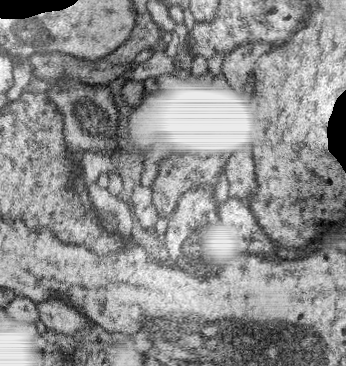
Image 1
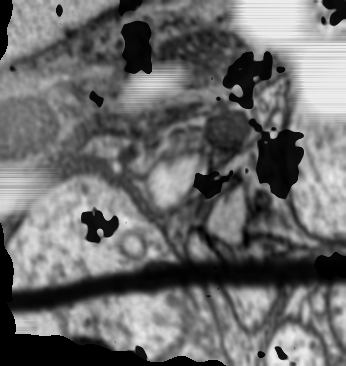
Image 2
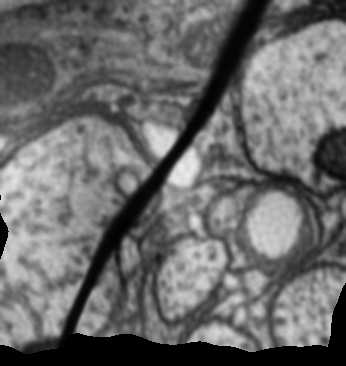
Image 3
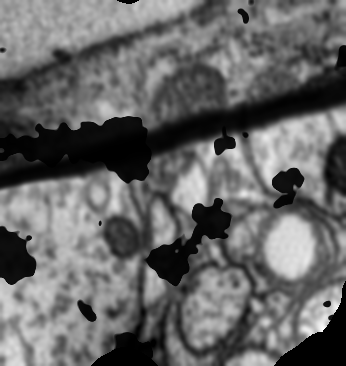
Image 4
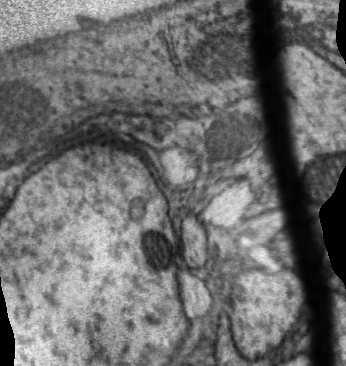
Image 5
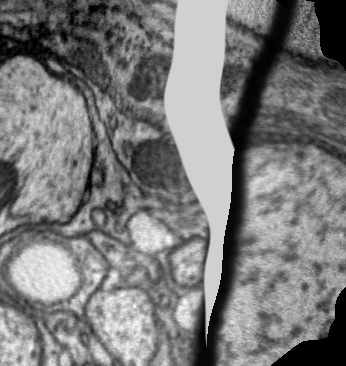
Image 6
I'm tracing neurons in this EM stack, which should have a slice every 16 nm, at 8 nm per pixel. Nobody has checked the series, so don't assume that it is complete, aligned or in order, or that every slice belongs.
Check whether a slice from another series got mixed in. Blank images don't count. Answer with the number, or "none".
1

